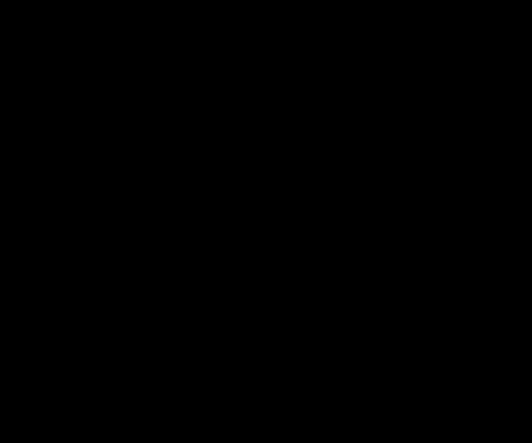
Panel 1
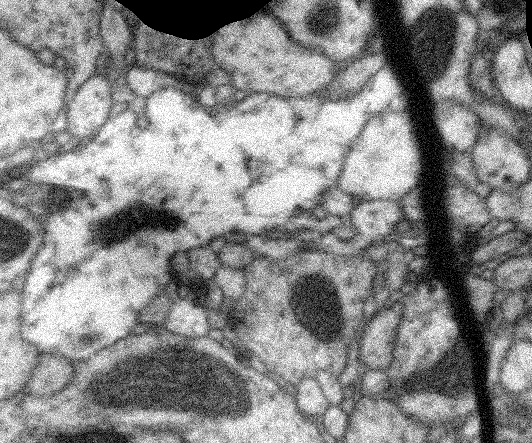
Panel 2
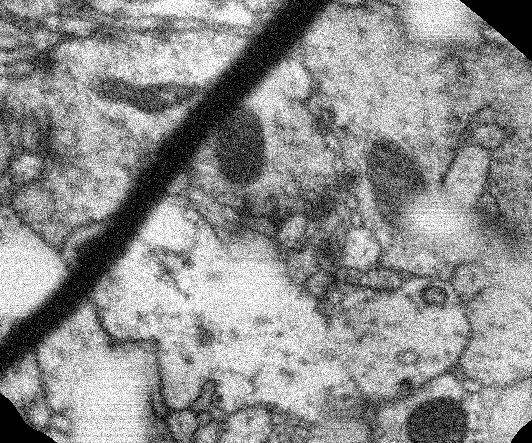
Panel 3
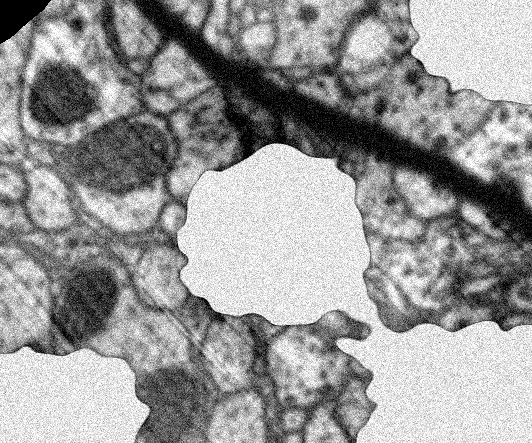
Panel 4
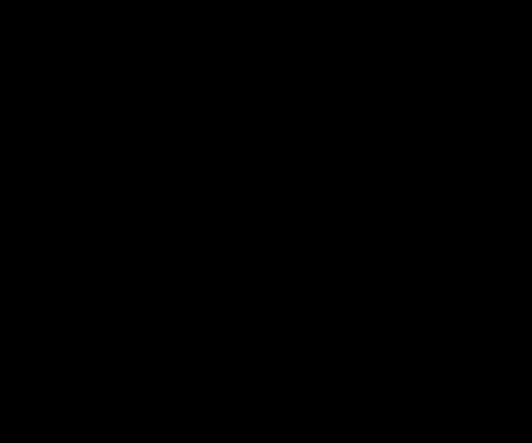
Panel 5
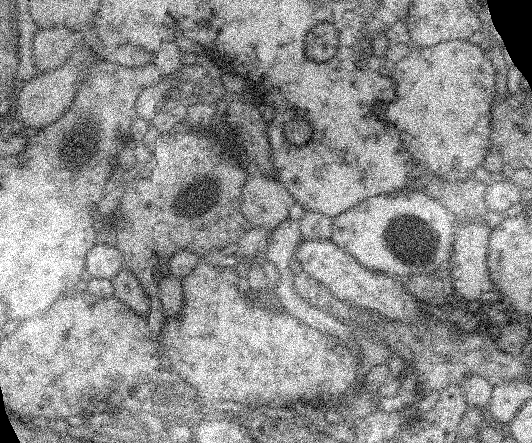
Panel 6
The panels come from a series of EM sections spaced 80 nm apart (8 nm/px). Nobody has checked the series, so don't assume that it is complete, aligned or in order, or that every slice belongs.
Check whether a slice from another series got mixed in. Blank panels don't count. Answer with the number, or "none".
4

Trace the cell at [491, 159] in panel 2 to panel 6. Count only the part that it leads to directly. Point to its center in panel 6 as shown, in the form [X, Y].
[437, 427]

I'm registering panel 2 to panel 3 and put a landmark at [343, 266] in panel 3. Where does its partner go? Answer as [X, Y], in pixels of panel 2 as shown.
[180, 295]

